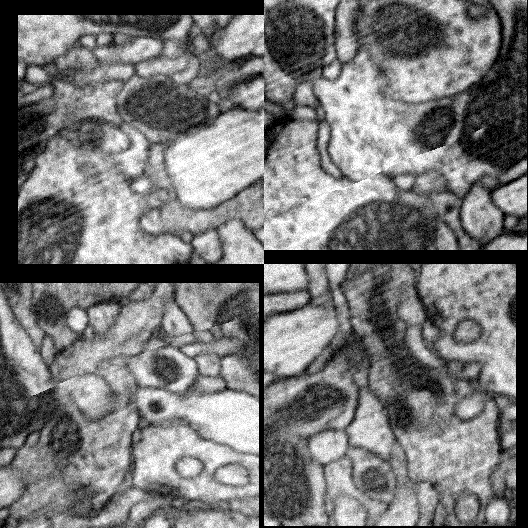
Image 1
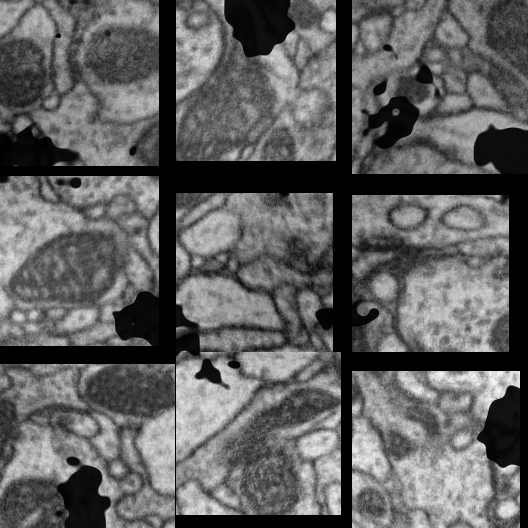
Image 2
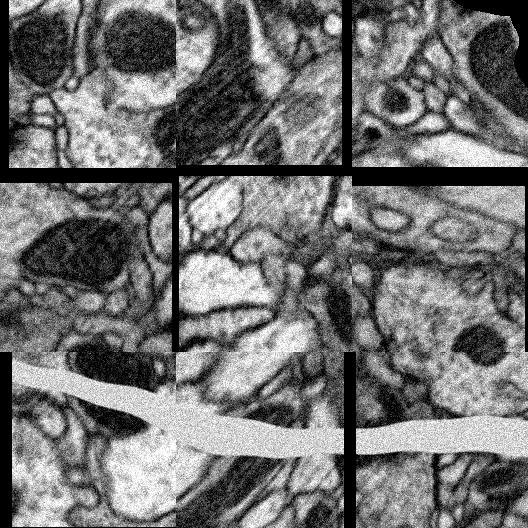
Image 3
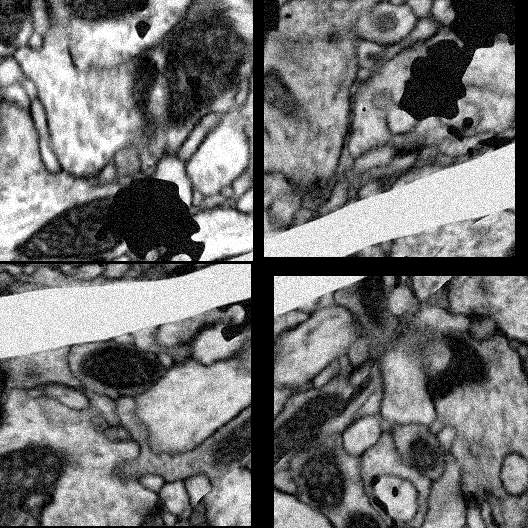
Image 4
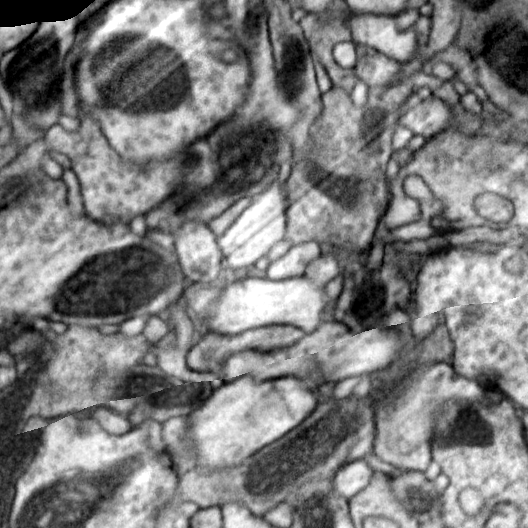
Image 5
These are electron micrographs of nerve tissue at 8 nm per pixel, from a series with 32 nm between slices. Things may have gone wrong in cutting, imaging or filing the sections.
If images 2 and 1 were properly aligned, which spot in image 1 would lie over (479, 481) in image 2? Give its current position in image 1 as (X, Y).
(486, 450)

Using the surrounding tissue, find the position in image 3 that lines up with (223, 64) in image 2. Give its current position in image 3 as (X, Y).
(214, 65)

